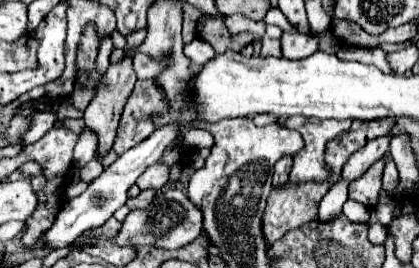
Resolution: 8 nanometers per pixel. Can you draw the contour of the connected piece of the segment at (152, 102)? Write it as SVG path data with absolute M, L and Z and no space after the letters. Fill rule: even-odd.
M153 79L137 81L123 109L123 115L117 127L117 137L113 141L113 149L117 155L135 147L155 131L153 123L149 121L149 113L153 111L167 111L167 101L163 91L157 87Z

